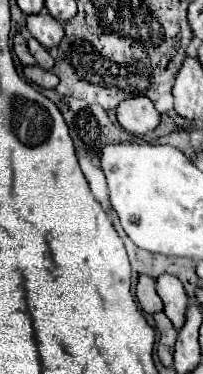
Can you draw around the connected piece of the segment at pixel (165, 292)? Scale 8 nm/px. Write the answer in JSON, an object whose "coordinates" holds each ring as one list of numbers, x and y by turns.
{"coordinates":[[159,275,157,277,157,293,165,305,165,315,171,319,175,329,181,329,185,321,185,309,187,309,187,295,181,285,181,281,173,275]]}

